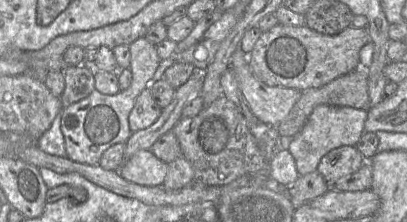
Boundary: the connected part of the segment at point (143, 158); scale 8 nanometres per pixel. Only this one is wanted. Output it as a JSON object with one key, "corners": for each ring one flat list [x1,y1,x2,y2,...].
{"corners":[[151,150,136,152,119,168,122,178,143,186,163,185,167,173,168,164,158,159]]}

